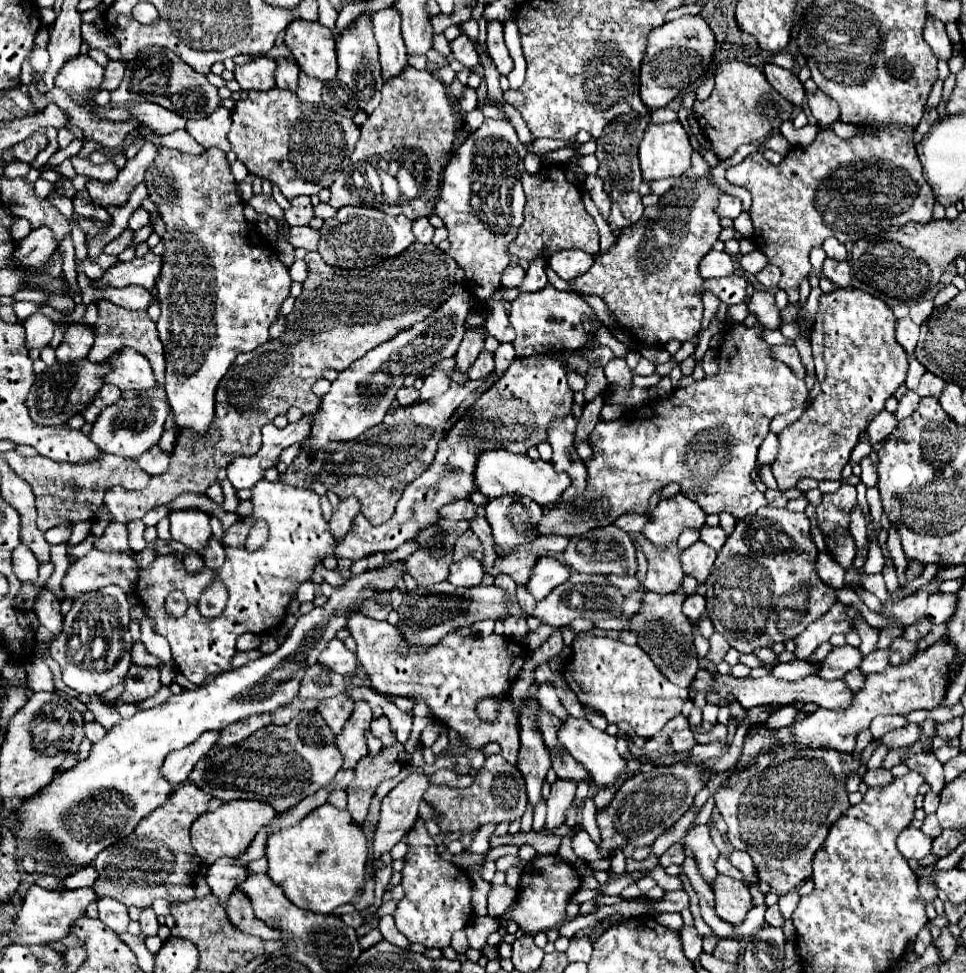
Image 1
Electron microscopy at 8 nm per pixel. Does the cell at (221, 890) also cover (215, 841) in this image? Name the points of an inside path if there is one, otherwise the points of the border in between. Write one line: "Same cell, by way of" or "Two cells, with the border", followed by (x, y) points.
Two cells, with the border (206, 868), (208, 866), (211, 866), (214, 862), (216, 862), (217, 859), (220, 859), (222, 856), (238, 858)

